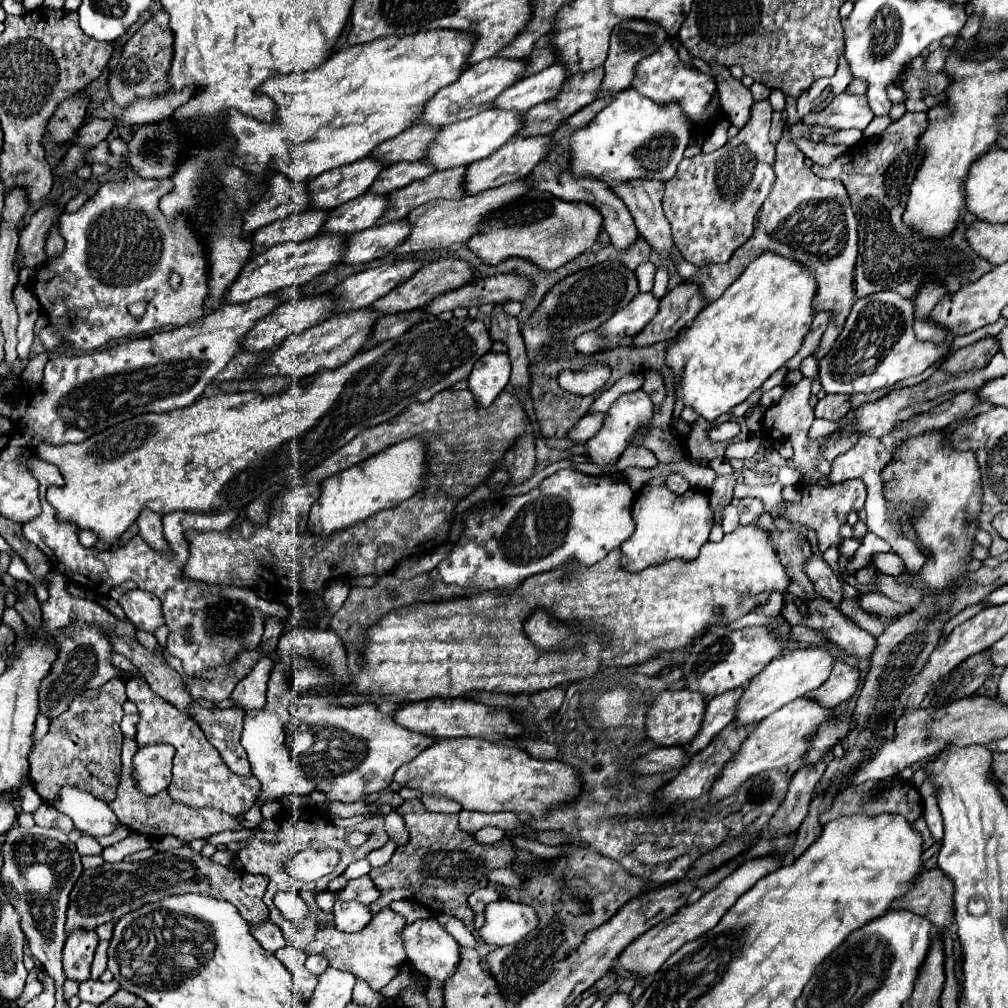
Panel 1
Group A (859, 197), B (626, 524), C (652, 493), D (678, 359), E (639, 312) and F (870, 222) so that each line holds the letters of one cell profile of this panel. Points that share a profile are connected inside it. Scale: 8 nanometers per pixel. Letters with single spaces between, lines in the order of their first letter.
A F
B
C
D
E

